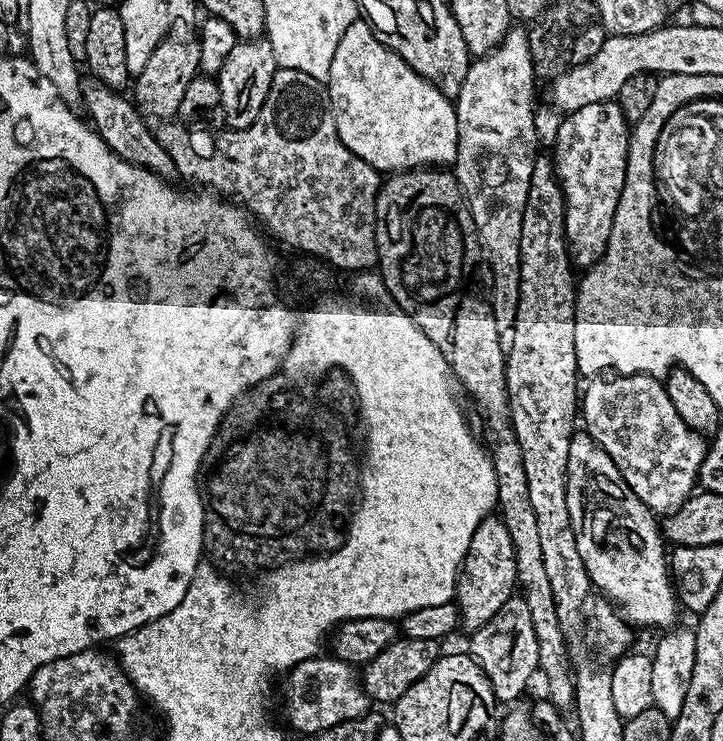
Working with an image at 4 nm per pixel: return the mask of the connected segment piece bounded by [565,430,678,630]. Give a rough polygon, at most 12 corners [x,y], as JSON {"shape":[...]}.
{"shape":[[587,431],[565,492],[593,589],[671,629],[661,525]]}

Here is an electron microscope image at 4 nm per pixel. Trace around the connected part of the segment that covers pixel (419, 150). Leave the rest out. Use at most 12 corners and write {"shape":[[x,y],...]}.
{"shape":[[358,18],[326,81],[381,174],[452,166],[455,103]]}

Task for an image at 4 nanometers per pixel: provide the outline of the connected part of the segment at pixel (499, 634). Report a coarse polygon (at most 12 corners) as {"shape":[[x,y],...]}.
{"shape":[[521,596],[471,633],[469,655],[499,703],[514,701],[539,669]]}

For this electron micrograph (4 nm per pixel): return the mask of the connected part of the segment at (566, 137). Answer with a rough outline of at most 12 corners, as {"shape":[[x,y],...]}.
{"shape":[[615,99],[563,117],[556,179],[568,258],[604,255],[630,125]]}

